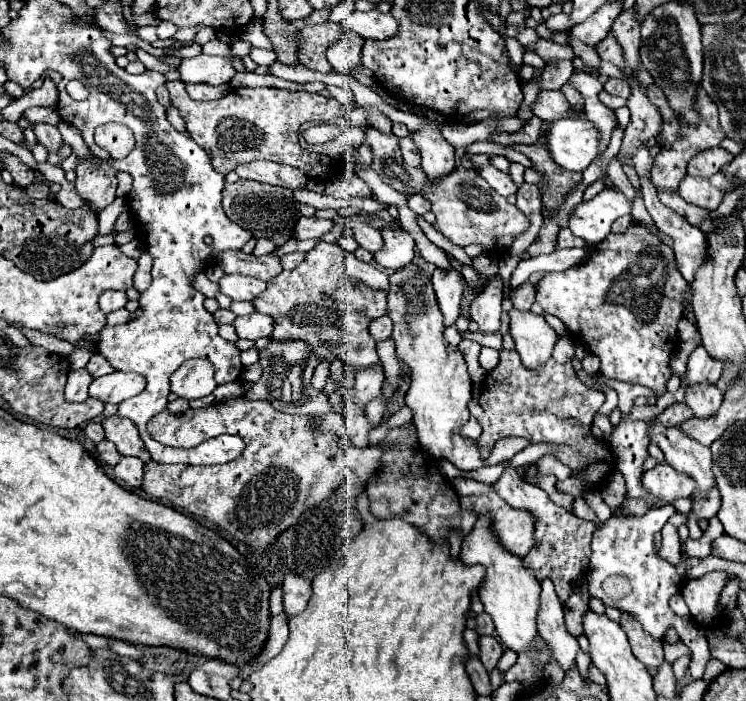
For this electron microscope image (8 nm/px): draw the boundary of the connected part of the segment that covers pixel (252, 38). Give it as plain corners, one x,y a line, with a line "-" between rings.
253,18
253,22
249,22
249,26
245,26
245,30
241,30
239,38
251,42
253,46
259,46
259,48
267,48
267,50
271,50
271,42
269,42
269,38
263,34
261,20
257,20
257,18

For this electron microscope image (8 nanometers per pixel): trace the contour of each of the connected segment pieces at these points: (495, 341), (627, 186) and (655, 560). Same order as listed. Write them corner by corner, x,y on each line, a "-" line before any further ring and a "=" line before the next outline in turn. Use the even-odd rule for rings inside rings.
459,332
463,339
469,339
479,343
481,346
491,347
495,350
502,348
502,335
499,332
491,334
481,334
480,332
=
613,158
613,160
609,162
607,174
609,174
609,182
611,182
613,186
617,186
617,188
619,188
623,194
627,194
631,200
635,198
635,190
633,190
633,186
631,186
631,182
627,180
627,176
625,176
625,172
623,172
623,166
621,166
621,162
619,162
617,158
=
663,506
663,508
649,510
641,518
615,518
615,516
611,516
611,520
603,522
601,528
595,530
595,534
593,534
593,542
591,542
593,554
591,554
587,584
589,584
589,594
593,598
599,598
605,606
613,606
621,612
635,616
639,620
639,624
643,626
643,630
647,634
651,634
653,638
661,640
669,628
675,628
681,642
685,646
689,646
689,650
693,652
689,670
691,676
695,680
699,680
703,676
707,660
711,658
705,632
703,632
702,626
693,622
693,618
677,616
671,610
669,598
673,594
677,594
677,590
681,590
681,580
675,572
675,566
669,564
665,558
661,558
659,552
655,550
655,534
661,532
663,524
673,514
675,514
673,506
-
611,574
625,574
633,586
633,592
629,596
617,600
617,602
611,600
601,588
601,582

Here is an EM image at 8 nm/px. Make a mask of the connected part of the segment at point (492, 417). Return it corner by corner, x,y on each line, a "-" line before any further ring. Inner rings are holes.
501,350
497,368
485,376
479,400
481,408
485,410
483,418
479,418
483,432
477,440
481,446
481,456
489,456
495,442
503,436
521,436
531,444
553,442
559,448
553,450
551,456
569,466
573,478
591,488
599,486
615,468
609,444
595,438
591,432
593,418
603,402
605,394
585,386
575,376
575,370
569,362
557,364
555,360
549,360
537,370
527,370
515,350

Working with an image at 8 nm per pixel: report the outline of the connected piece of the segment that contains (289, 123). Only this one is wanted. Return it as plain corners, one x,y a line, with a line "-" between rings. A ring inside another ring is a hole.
175,80
175,82
167,82
165,84
167,86
167,90
169,90
169,98
171,98
171,104
179,110
179,114
181,114
181,118
185,120
185,124
187,124
187,132
189,132
189,136
203,148
203,150
207,150
207,154
211,156
211,160
213,160
213,168
217,170
217,172
221,172
221,174
227,174
227,172
231,172
237,164
243,164
243,162
253,162
253,160
271,160
271,162
279,162
279,164
289,164
289,166
293,166
293,168
297,168
297,170
301,170
305,176
309,176
309,178
317,178
317,180
327,180
329,176
331,176
331,166
327,166
327,163
331,163
332,160
328,156
324,156
321,154
315,154
315,152
310,152
305,150
303,146
301,146
301,142
299,142
299,126
303,124
303,122
309,122
309,120
333,120
333,118
341,118
341,116
345,116
345,108
343,108
343,104
339,102
339,100
335,100
335,98
327,98
327,96
321,96
321,94
309,94
309,92
291,92
291,90
279,90
279,88
237,88
237,90
231,90
227,96
223,96
223,98
219,98
219,100
209,100
209,102
201,102
201,100
193,100
193,98
189,98
189,94
185,92
185,84
181,82
181,80

